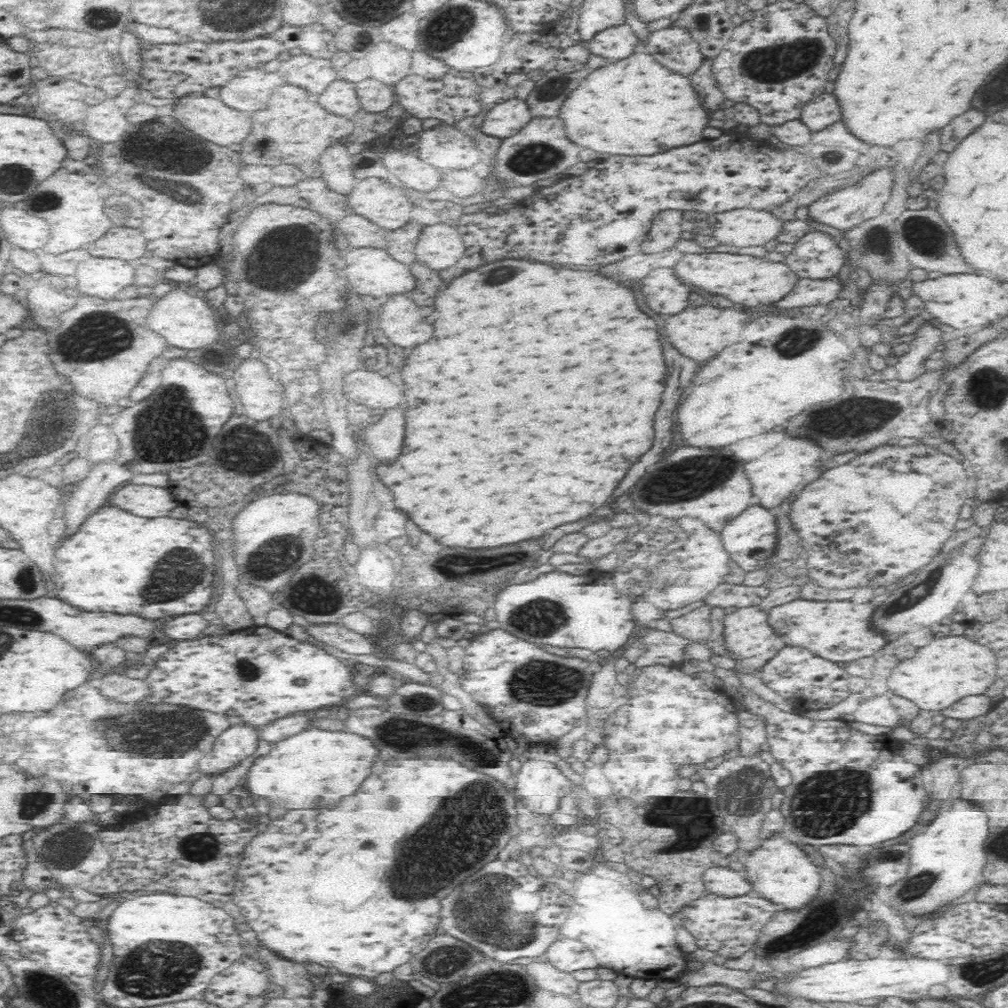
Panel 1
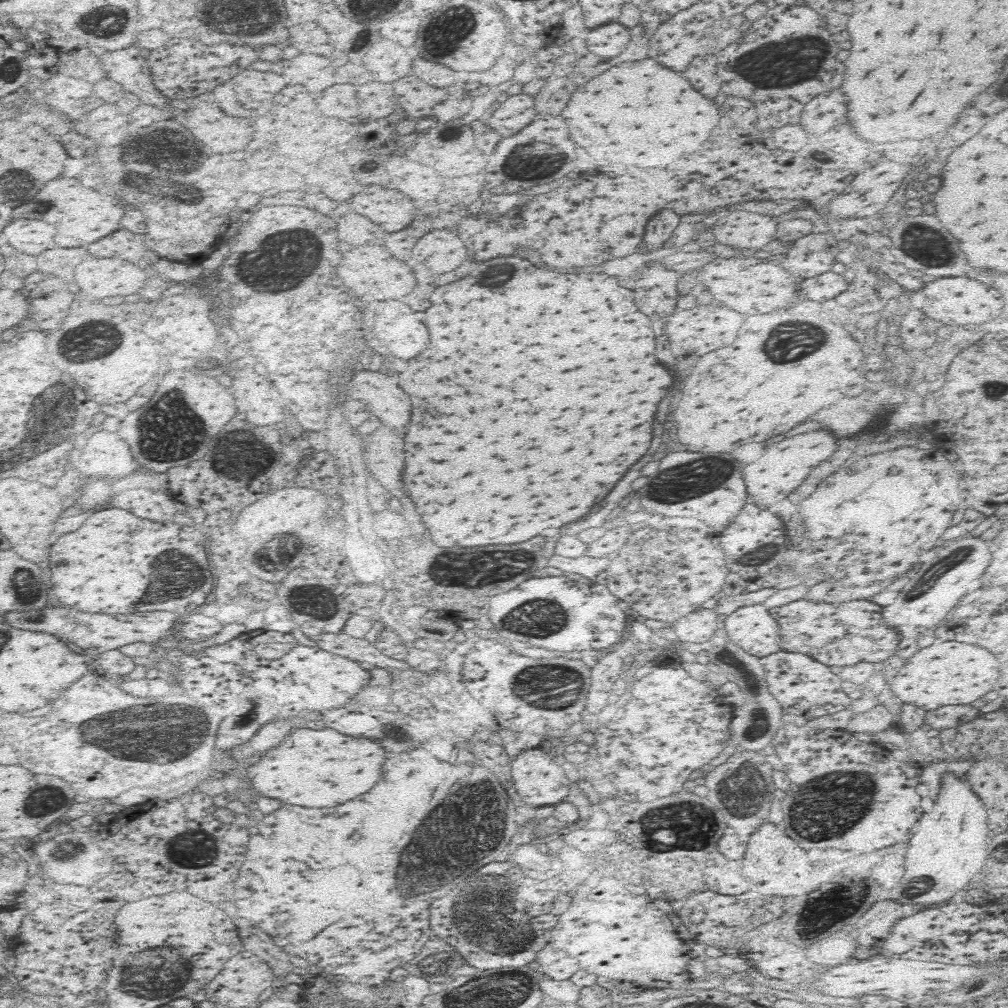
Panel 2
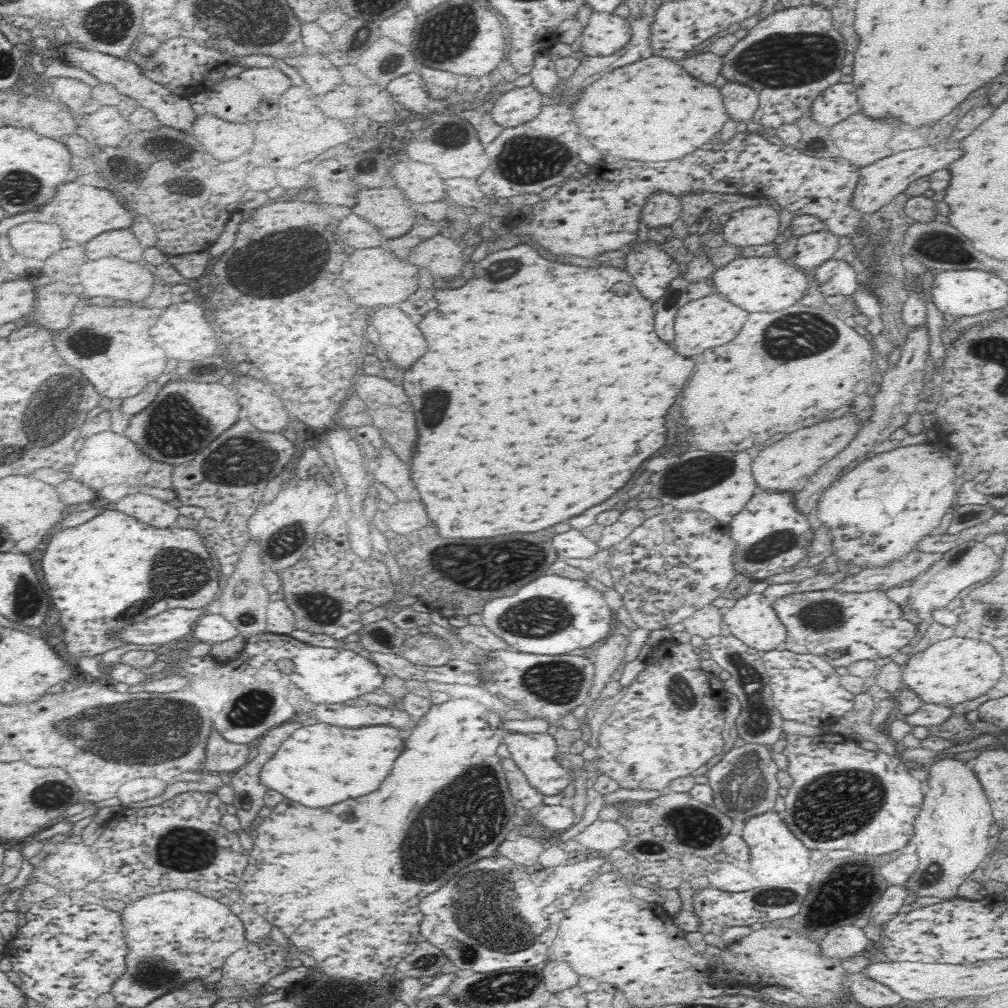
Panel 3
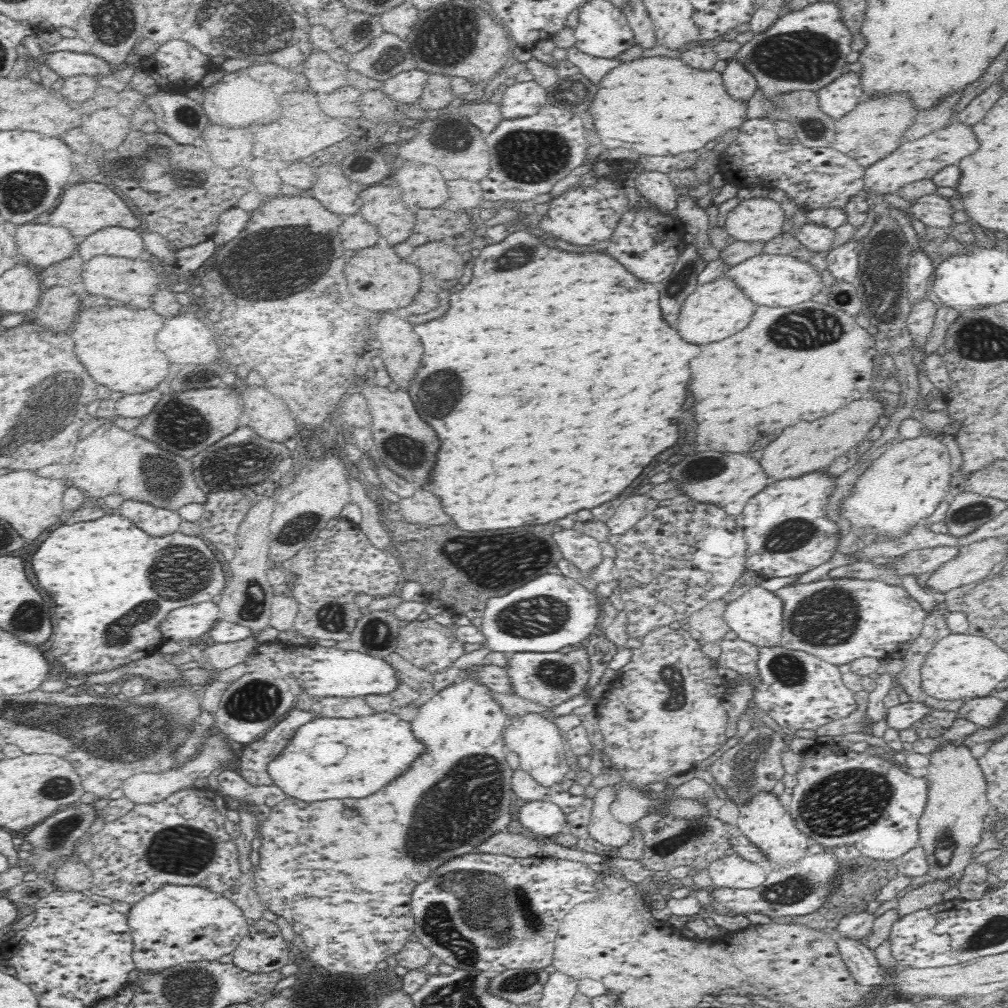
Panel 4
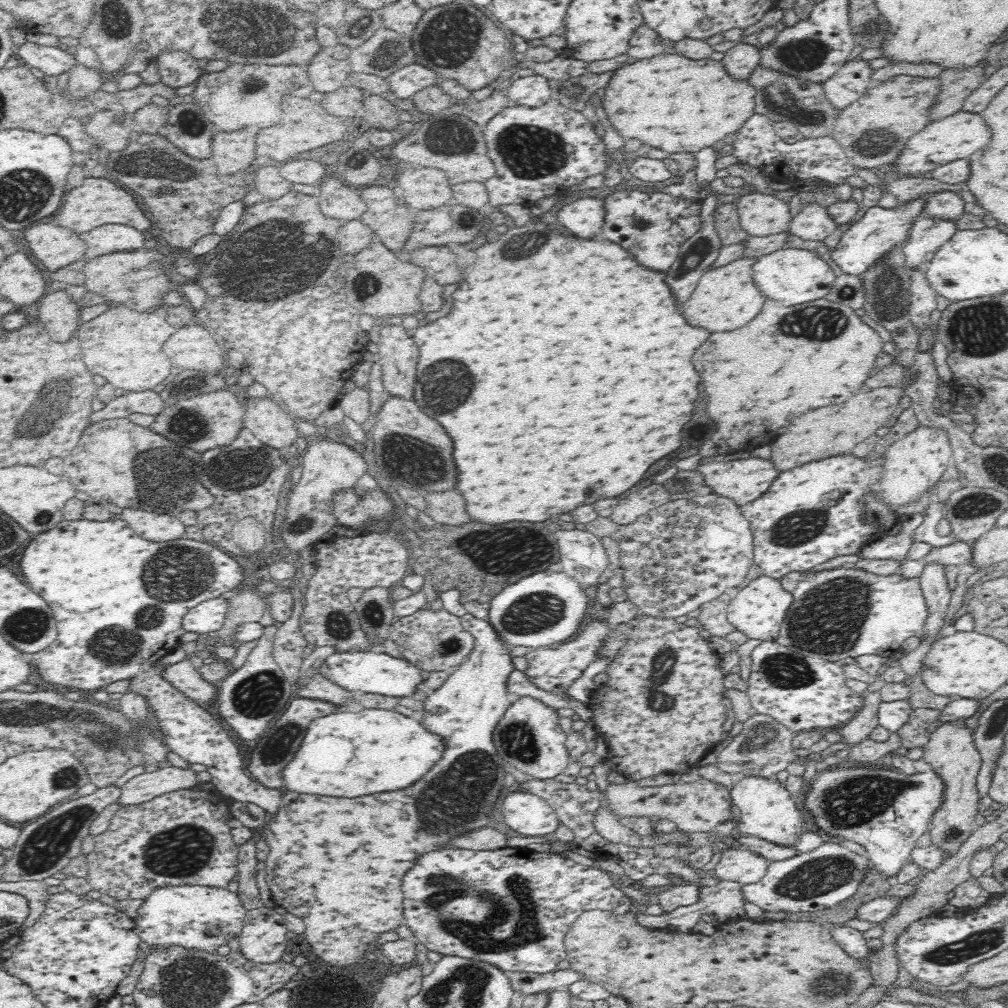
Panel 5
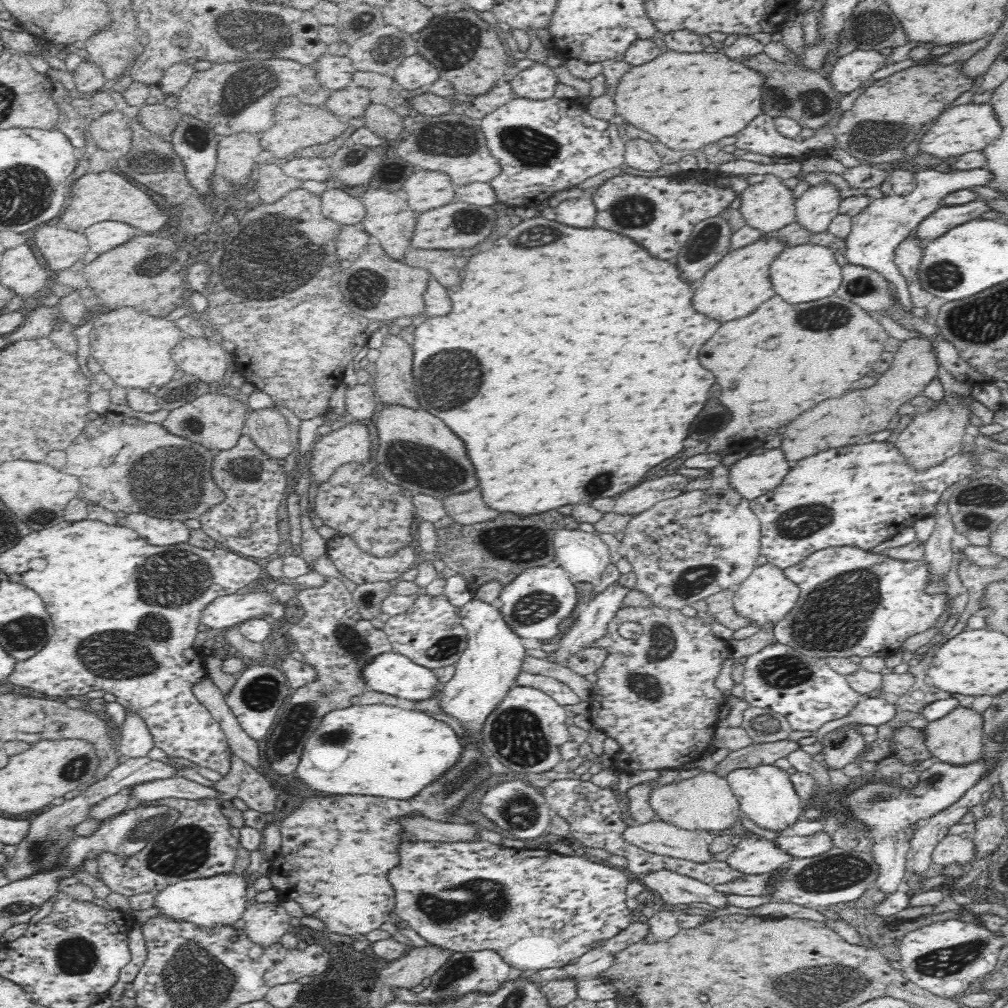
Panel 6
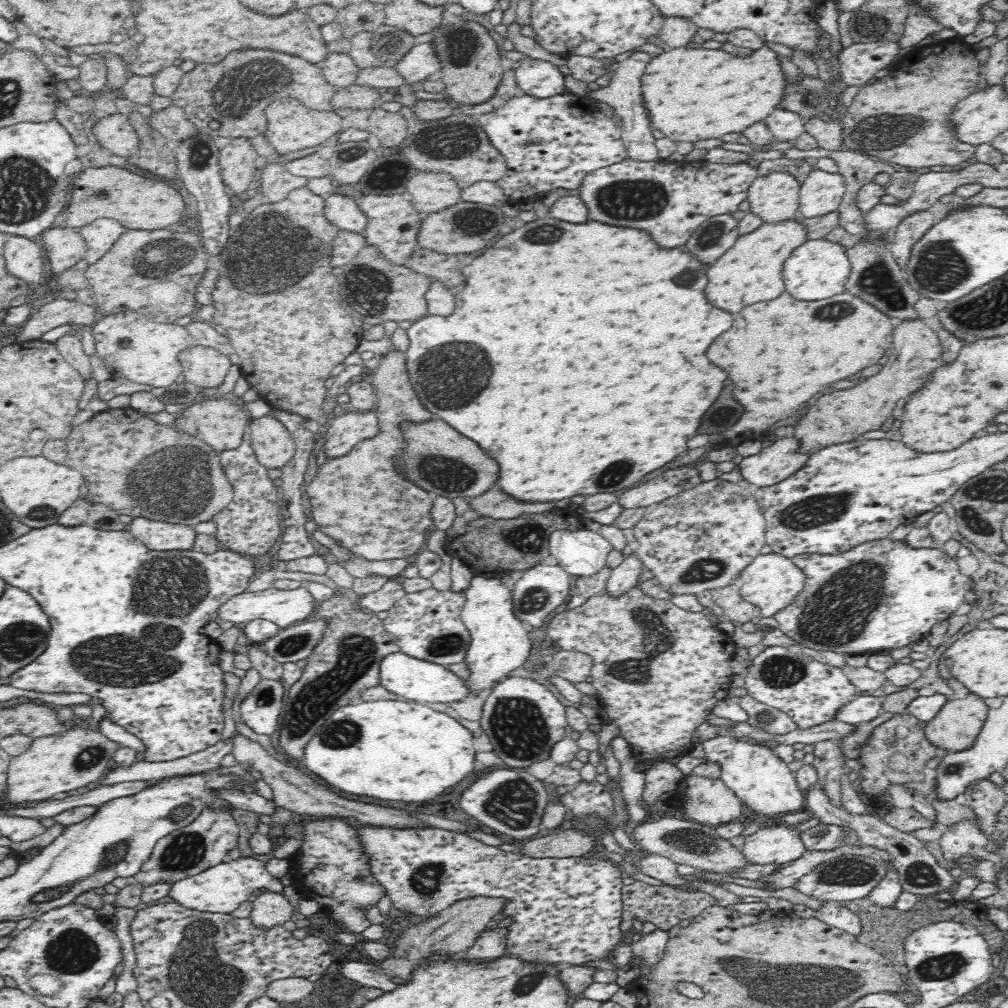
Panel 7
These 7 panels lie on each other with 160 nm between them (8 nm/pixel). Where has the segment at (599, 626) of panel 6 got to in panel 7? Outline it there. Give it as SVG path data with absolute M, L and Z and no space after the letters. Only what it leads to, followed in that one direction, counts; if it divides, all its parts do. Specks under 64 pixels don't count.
M634 554L629 555L618 567L611 570L603 594L612 598L626 594L631 588L637 586L640 572L642 572L642 561Z

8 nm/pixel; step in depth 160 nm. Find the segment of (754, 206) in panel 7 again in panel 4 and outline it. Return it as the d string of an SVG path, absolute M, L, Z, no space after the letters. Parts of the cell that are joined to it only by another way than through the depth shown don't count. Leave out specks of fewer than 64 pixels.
M769 197L741 199L738 206L726 214L725 229L736 241L766 243L779 235L784 226L784 219L780 204Z

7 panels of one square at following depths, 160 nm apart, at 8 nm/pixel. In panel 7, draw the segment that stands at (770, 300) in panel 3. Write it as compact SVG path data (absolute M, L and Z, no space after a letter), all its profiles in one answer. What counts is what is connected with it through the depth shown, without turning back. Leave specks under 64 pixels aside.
M825 239L807 240L792 251L782 266L782 279L786 290L796 300L824 300L844 291L850 276L847 251L839 243Z

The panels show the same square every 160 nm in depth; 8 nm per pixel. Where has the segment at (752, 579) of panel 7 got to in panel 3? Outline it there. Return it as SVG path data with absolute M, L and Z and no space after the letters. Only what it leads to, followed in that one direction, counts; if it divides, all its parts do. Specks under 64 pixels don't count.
M750 592L741 599L724 604L722 622L727 632L740 639L750 648L762 652L762 654L782 648L786 640L786 627L774 610L773 600L765 597L762 593Z

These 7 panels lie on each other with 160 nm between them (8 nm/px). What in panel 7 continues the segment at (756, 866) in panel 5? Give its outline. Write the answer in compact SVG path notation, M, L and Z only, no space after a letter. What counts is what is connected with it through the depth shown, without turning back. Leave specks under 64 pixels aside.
M785 823L758 829L745 836L742 855L752 865L786 864L806 852L798 834L798 831Z

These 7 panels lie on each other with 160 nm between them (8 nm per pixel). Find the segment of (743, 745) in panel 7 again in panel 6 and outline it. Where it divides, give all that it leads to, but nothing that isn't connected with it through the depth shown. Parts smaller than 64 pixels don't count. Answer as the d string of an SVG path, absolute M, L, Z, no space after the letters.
M761 764L757 767L741 768L727 774L727 781L738 799L739 810L760 828L779 834L791 833L793 824L803 818L805 806L798 796L789 774L774 765Z

